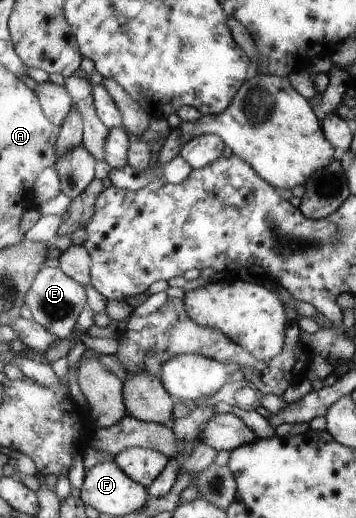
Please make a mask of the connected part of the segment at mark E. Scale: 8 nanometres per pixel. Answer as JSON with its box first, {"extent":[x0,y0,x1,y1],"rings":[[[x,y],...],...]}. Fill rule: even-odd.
{"extent":[26,263,87,339],"rings":[[[54,263],[50,264],[44,269],[38,269],[40,273],[36,275],[35,283],[32,284],[30,291],[26,295],[26,304],[32,313],[33,319],[36,323],[45,327],[54,337],[58,339],[70,339],[77,328],[76,319],[82,313],[84,305],[87,303],[87,287],[78,283],[75,279],[69,278],[60,268],[56,267]]]}

